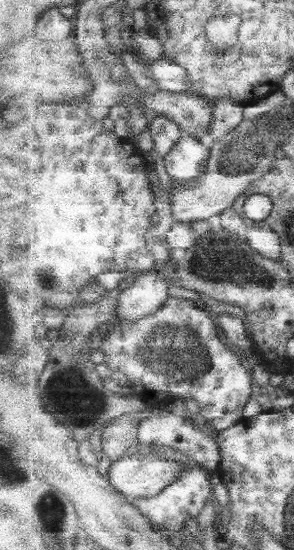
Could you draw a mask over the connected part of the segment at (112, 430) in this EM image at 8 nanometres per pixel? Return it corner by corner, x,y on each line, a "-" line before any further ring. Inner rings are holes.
128,414
108,424
102,431
102,451
111,462
135,454
139,446
139,419

